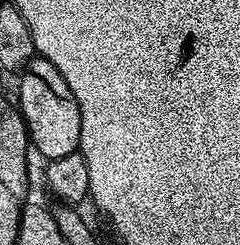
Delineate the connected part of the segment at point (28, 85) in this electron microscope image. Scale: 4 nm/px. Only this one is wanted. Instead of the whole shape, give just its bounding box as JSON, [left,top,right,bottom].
[18,58,82,161]

